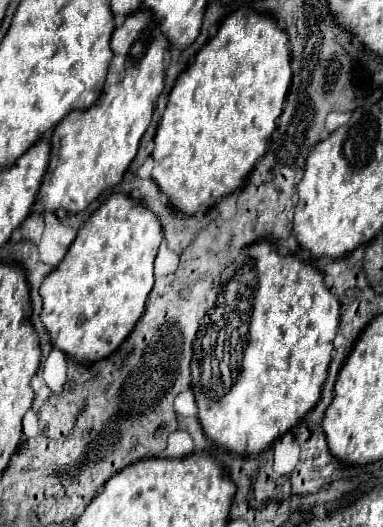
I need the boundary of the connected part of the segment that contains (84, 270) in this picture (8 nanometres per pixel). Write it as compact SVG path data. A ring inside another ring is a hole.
M112 195L84 227L78 231L78 237L70 245L64 261L44 279L42 283L42 313L40 321L44 323L52 347L58 347L68 357L76 361L100 361L112 355L122 341L132 333L136 321L144 313L144 303L148 293L154 287L154 257L162 243L162 227L154 213L142 203L132 201L126 195Z

